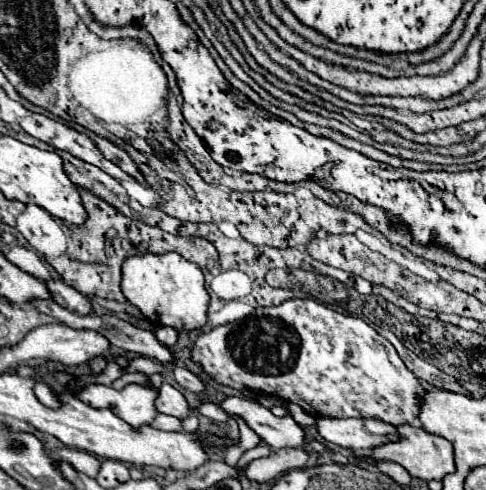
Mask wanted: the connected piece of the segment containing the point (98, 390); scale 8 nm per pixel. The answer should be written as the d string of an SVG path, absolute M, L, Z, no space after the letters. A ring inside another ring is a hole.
M148 375L148 385L140 383L130 383L124 389L116 391L106 385L96 385L88 383L82 385L74 397L82 399L82 403L90 403L92 407L106 407L108 411L114 411L122 421L130 423L134 431L142 425L150 425L154 417L158 415L156 411L156 399L158 399L158 389L162 385L162 375Z

